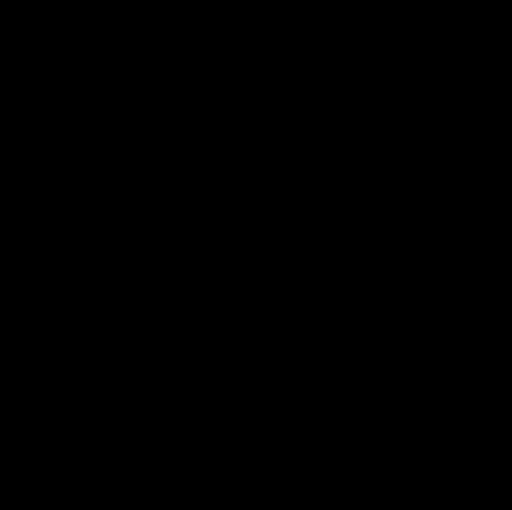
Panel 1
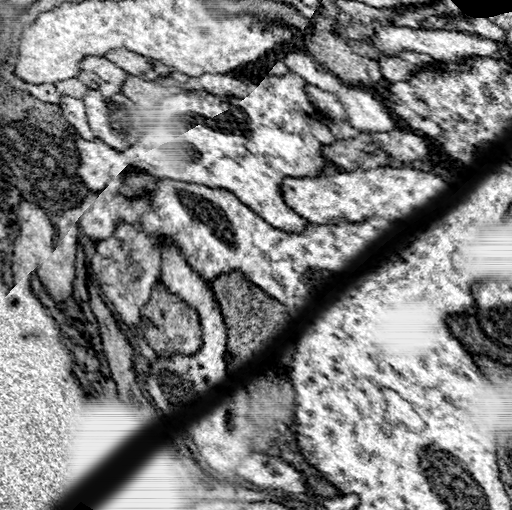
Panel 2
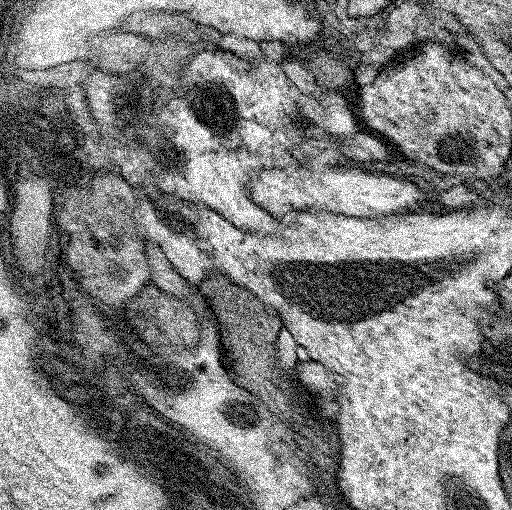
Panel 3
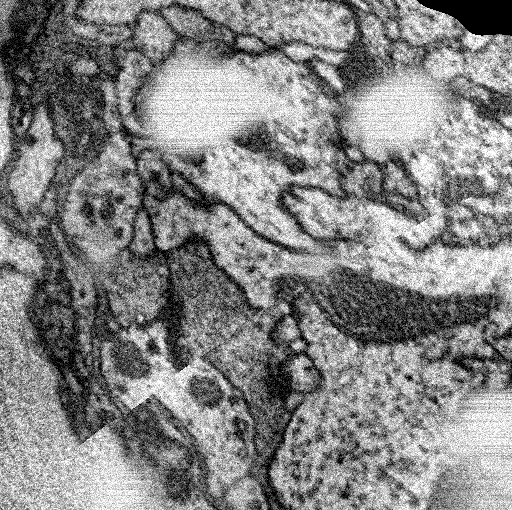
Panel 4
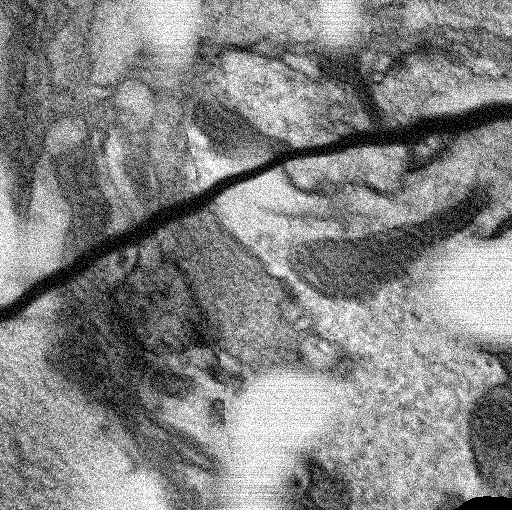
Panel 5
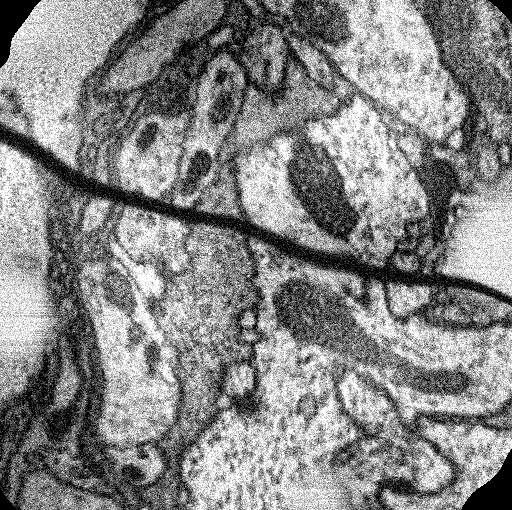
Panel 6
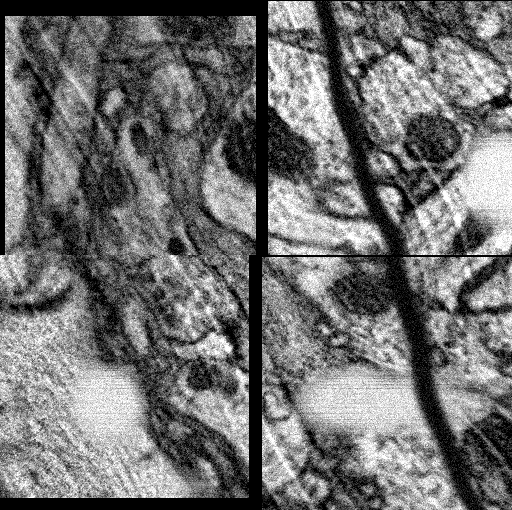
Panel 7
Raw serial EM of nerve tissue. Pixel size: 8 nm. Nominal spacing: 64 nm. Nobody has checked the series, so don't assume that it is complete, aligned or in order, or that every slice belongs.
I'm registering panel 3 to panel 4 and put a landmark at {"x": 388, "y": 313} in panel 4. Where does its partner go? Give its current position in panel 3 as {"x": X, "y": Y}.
{"x": 359, "y": 287}

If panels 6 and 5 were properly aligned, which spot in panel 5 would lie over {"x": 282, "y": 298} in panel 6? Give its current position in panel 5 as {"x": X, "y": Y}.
{"x": 308, "y": 276}

